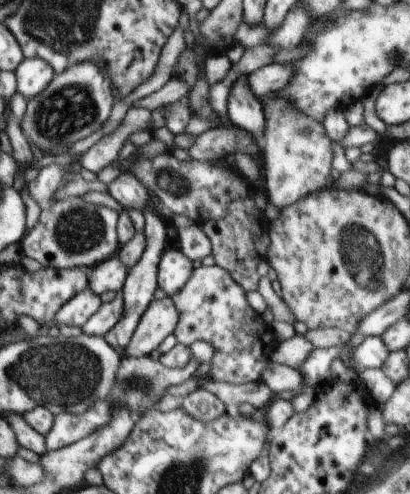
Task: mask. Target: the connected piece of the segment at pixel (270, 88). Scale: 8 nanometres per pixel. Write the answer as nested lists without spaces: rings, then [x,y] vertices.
[[[290,62],[284,63],[271,63],[266,65],[252,73],[249,73],[247,78],[253,91],[253,94],[262,102],[263,108],[264,106],[264,98],[271,93],[277,93],[283,87],[286,87],[290,82],[291,79],[294,77],[295,71],[293,70],[293,66],[291,66]]]

